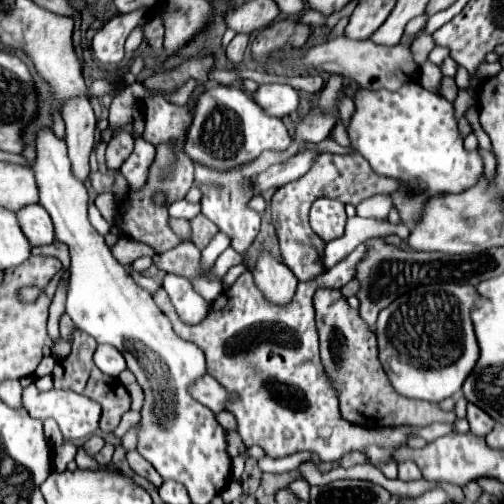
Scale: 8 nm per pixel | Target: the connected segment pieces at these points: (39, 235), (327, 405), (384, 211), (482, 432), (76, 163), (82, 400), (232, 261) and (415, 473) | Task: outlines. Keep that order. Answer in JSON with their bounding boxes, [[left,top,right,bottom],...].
[[16,205,54,245],[154,245,454,465],[356,195,392,219],[466,403,494,437],[62,95,96,179],[22,385,100,439],[214,247,240,277],[398,461,422,481]]

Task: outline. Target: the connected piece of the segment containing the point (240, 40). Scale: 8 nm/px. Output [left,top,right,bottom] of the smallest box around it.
[226,33,250,63]

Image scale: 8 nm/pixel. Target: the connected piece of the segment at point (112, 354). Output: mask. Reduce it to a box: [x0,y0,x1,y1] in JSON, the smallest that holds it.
[94,345,126,377]

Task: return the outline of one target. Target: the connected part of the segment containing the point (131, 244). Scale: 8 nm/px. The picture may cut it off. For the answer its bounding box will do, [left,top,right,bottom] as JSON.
[112,237,154,267]

